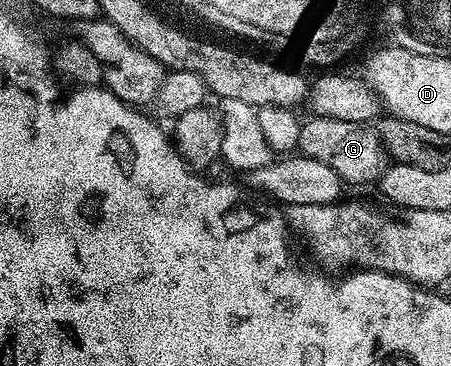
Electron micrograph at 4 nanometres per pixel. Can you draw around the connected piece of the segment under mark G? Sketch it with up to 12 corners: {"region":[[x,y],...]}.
{"region":[[313,115],[299,151],[345,185],[375,185],[386,153],[371,123]]}

